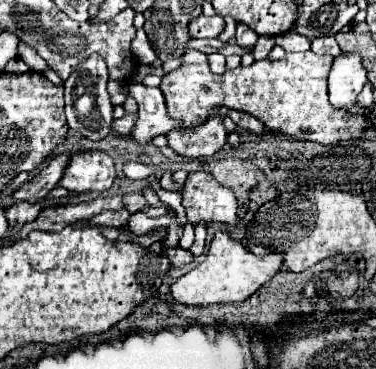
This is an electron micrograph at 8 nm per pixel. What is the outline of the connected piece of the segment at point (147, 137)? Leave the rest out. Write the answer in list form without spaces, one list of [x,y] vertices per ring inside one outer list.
[[[142,82],[130,84],[128,94],[138,102],[138,118],[132,128],[132,138],[138,144],[146,144],[160,134],[168,134],[178,128],[180,122],[166,114],[166,104],[160,88],[148,88]]]

